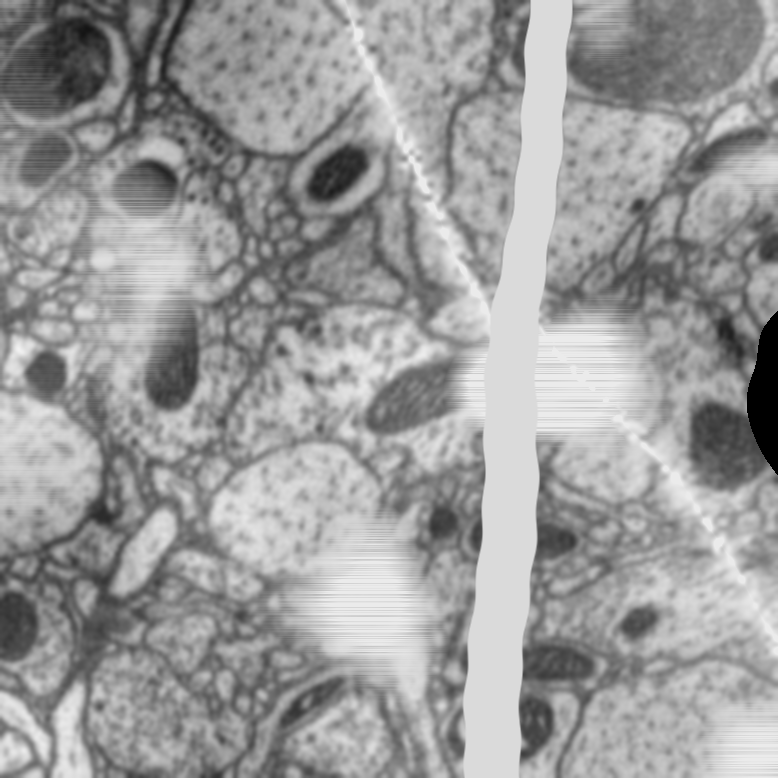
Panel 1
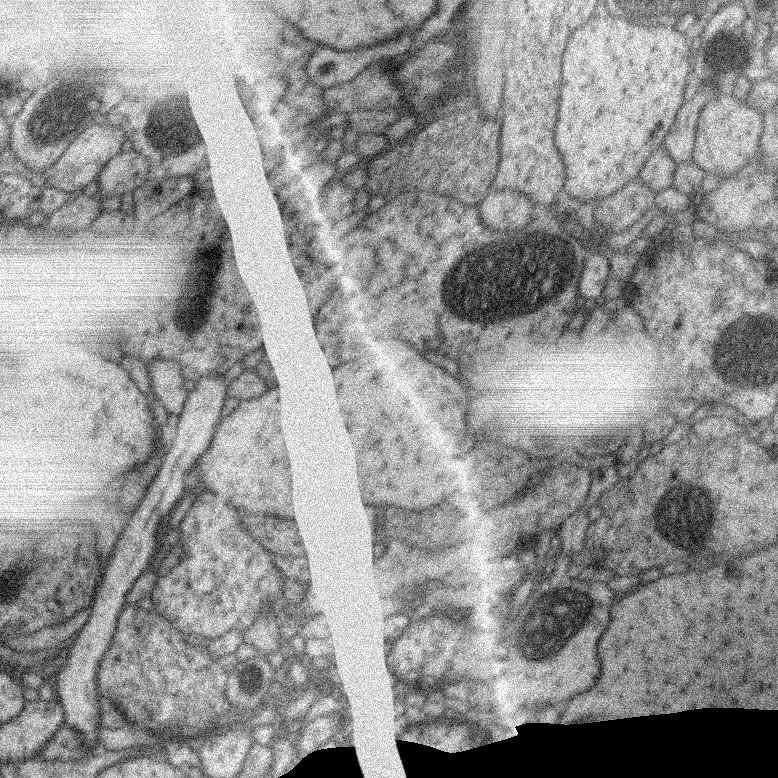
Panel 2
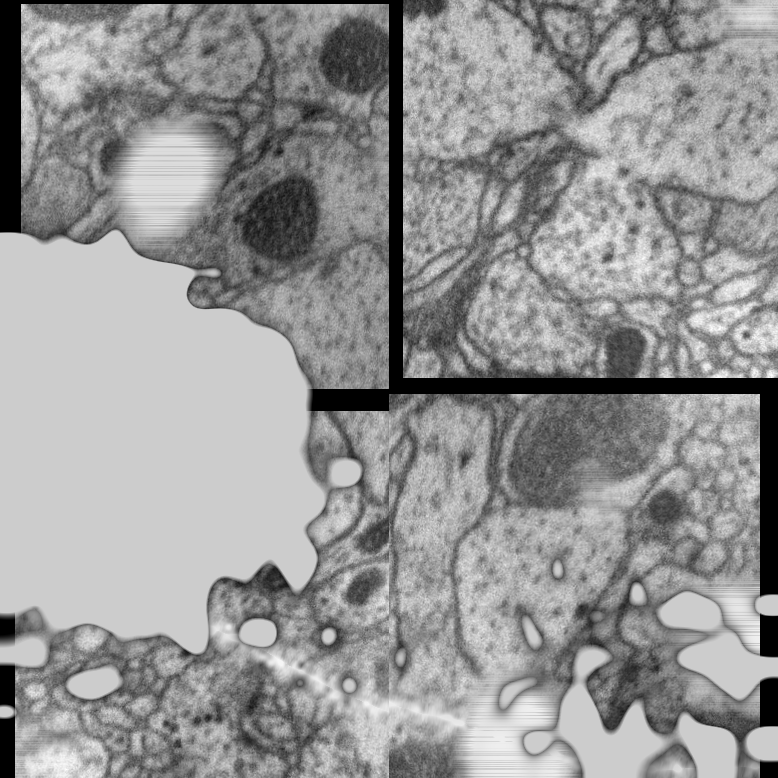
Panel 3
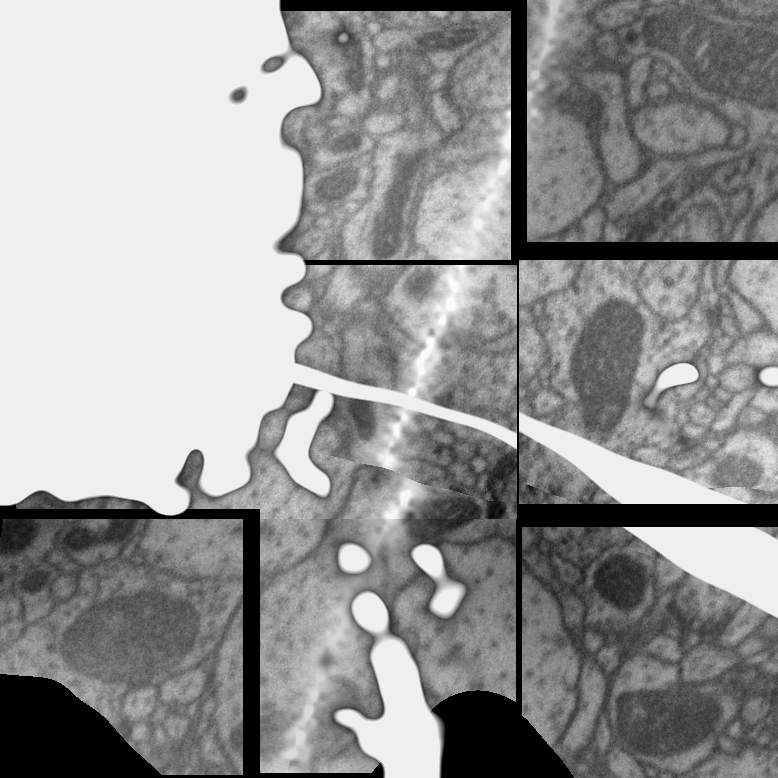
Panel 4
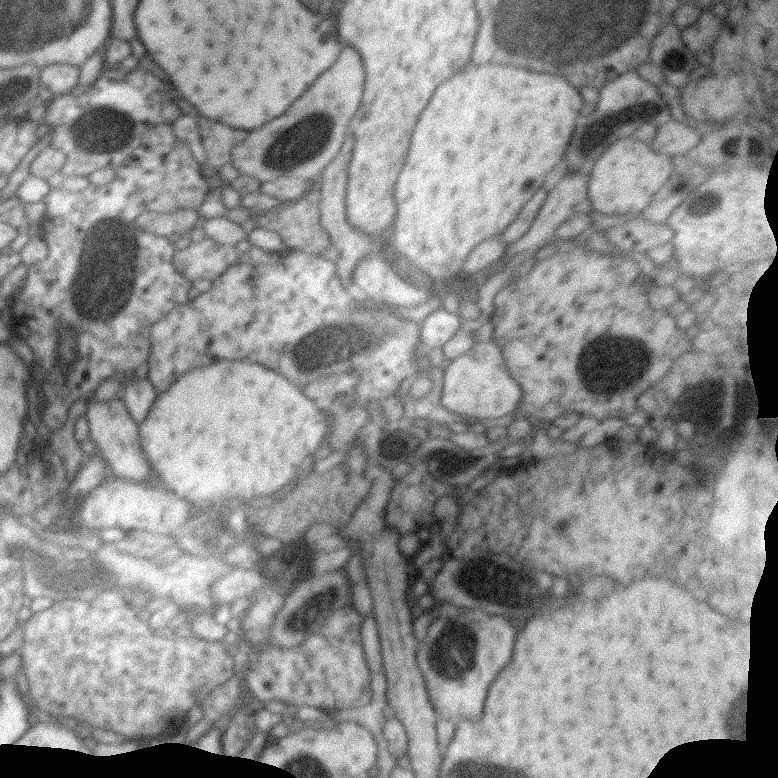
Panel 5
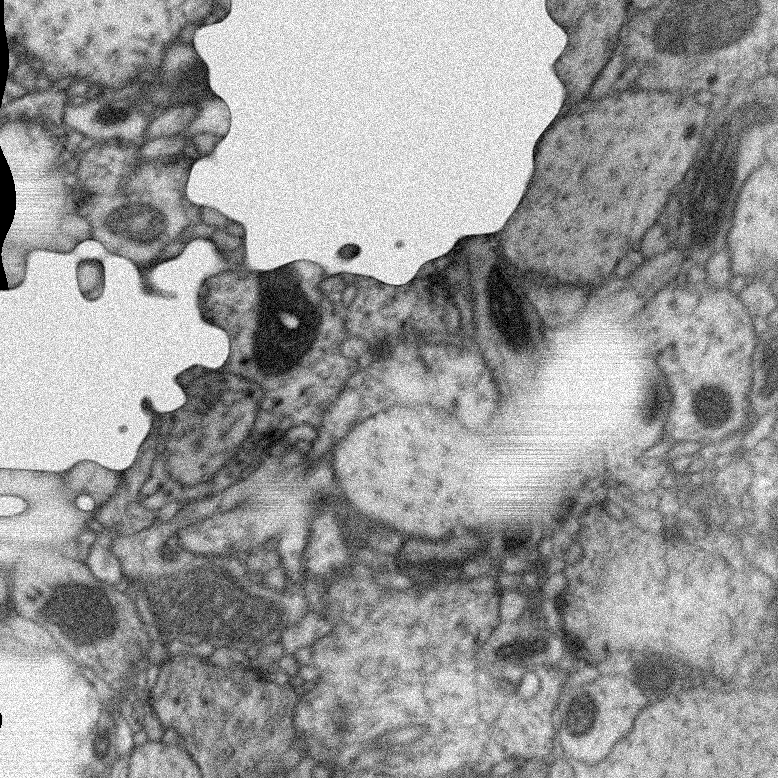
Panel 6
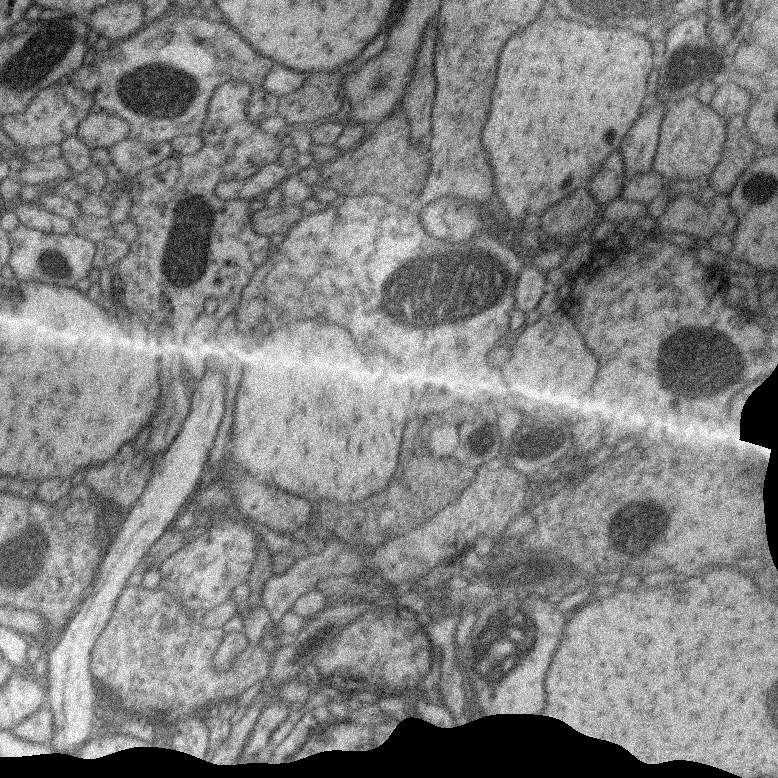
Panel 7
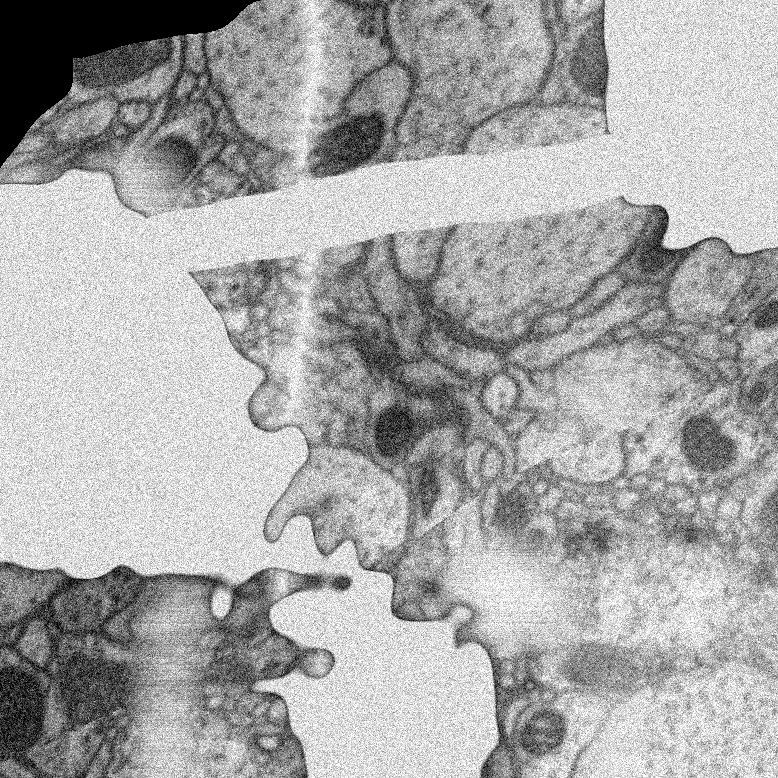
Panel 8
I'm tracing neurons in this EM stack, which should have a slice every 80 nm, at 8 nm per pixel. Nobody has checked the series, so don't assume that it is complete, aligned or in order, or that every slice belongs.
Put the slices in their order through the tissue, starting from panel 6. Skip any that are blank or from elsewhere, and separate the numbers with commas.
6, 4, 8, 5, 1, 7, 2, 3

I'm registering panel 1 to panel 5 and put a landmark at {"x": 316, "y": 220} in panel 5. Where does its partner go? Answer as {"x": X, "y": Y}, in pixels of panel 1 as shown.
{"x": 372, "y": 265}

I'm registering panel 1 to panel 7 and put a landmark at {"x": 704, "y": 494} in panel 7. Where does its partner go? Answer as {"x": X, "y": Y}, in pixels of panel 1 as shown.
{"x": 705, "y": 598}

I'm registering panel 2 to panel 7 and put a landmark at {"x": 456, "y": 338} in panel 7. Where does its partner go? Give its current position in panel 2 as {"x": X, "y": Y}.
{"x": 524, "y": 330}

